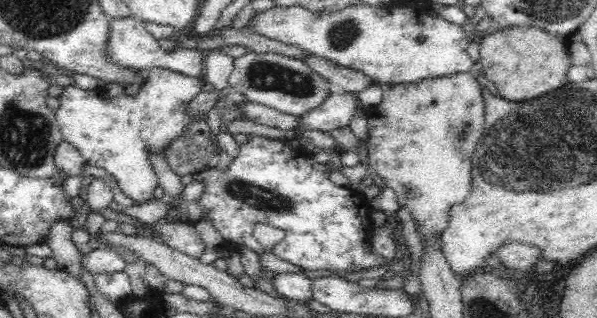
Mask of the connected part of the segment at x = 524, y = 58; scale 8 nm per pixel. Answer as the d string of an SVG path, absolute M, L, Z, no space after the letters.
M514 27L504 31L488 31L479 36L480 57L485 77L498 89L496 96L522 102L548 94L558 86L568 84L568 70L572 66L569 51L561 38L533 27Z

